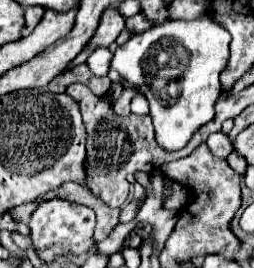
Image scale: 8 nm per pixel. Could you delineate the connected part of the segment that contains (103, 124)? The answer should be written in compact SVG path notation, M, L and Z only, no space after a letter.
M83 84L67 86L67 94L77 98L83 114L83 124L87 128L87 182L83 182L83 186L87 186L91 194L101 198L107 206L121 208L129 194L127 176L135 172L157 170L159 164L169 162L169 154L157 146L149 116L129 114L127 118L121 118L115 114L107 96L95 96Z

